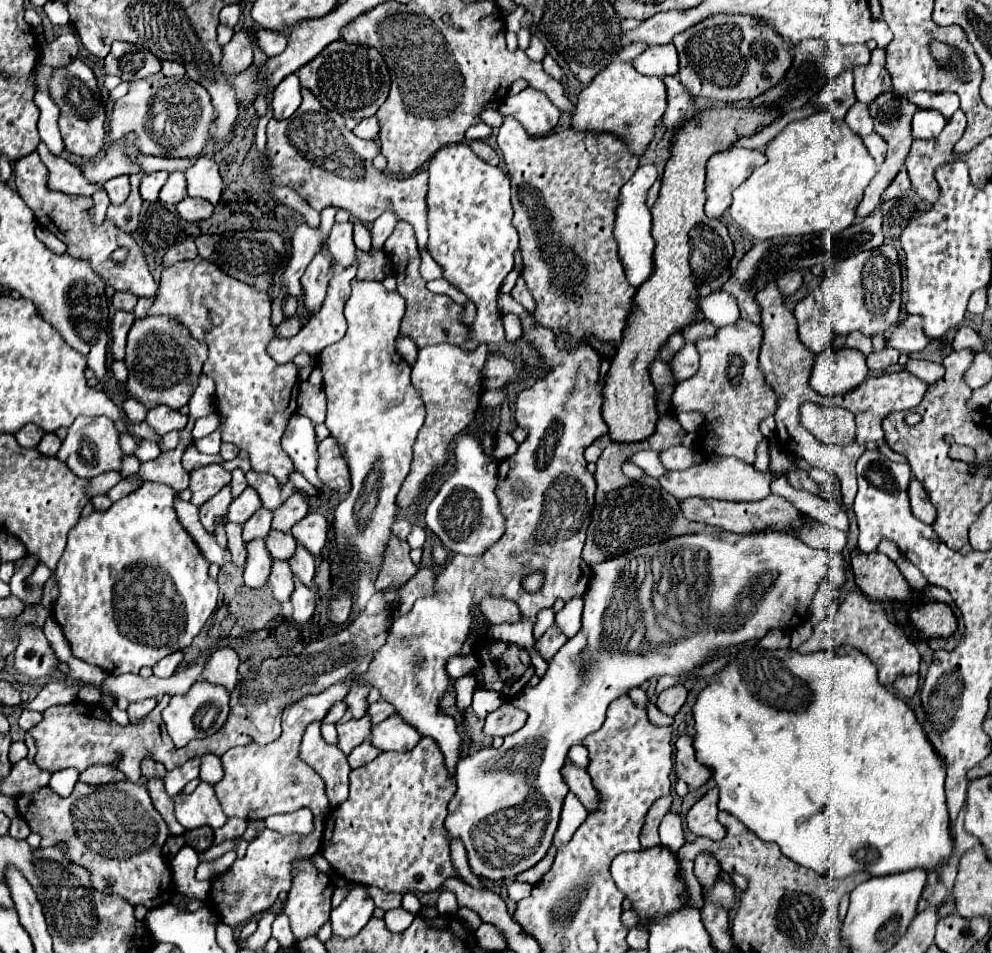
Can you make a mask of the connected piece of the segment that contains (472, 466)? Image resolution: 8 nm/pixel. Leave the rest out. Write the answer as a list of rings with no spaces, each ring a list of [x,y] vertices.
[[[469,435],[457,437],[453,453],[457,459],[455,473],[441,485],[435,499],[427,505],[425,523],[453,553],[479,557],[479,553],[485,553],[485,549],[505,533],[505,517],[495,495],[497,465],[483,453],[479,441]]]

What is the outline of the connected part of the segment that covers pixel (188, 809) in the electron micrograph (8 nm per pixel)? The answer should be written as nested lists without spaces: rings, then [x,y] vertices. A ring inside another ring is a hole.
[[[201,781],[189,797],[175,797],[175,817],[185,829],[197,829],[203,825],[219,829],[227,821],[213,785],[205,781]]]

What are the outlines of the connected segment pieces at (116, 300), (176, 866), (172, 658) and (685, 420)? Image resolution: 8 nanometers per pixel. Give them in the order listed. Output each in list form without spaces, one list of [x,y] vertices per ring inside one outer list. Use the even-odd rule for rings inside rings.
[[[115,291],[115,295],[113,295],[113,305],[117,307],[117,309],[125,309],[125,311],[133,311],[133,307],[137,305],[137,295],[133,295],[133,293],[125,293],[125,291]]]
[[[185,845],[179,849],[179,853],[171,861],[171,871],[173,871],[173,883],[177,891],[185,893],[187,897],[195,899],[205,899],[209,893],[209,883],[201,883],[195,879],[195,869],[199,865],[199,853]]]
[[[171,653],[169,657],[163,657],[155,667],[153,667],[153,673],[157,677],[171,677],[177,669],[177,665],[181,663],[183,659],[183,653]]]
[[[697,411],[687,412],[685,414],[681,412],[677,414],[677,420],[687,432],[697,431],[703,423],[703,417]]]

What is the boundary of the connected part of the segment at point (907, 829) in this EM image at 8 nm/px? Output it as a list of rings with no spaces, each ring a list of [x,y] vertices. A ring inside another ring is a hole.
[[[745,647],[739,651],[737,659],[719,673],[719,679],[699,693],[693,707],[693,717],[693,747],[697,753],[697,761],[713,769],[713,777],[719,787],[719,809],[725,809],[737,819],[741,819],[759,839],[777,843],[781,851],[799,865],[833,879],[843,879],[861,871],[869,875],[893,875],[913,867],[921,867],[927,873],[939,873],[939,869],[943,869],[953,857],[955,839],[951,833],[945,799],[945,761],[941,761],[941,757],[937,757],[937,751],[929,745],[929,741],[925,741],[925,731],[921,729],[915,713],[907,707],[907,703],[903,703],[879,685],[875,665],[861,651],[843,647],[841,655],[833,651],[801,655],[793,649],[763,651],[755,647]]]

